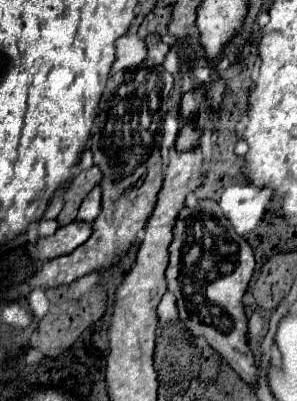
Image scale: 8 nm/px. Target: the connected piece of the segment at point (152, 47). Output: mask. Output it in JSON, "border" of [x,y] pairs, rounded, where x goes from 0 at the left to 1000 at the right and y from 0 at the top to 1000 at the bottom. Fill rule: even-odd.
{"border":[[[505,85],[492,95],[492,115],[498,115],[498,140],[492,140],[492,160],[545,160],[572,115],[545,105],[545,95],[532,85]]]}

